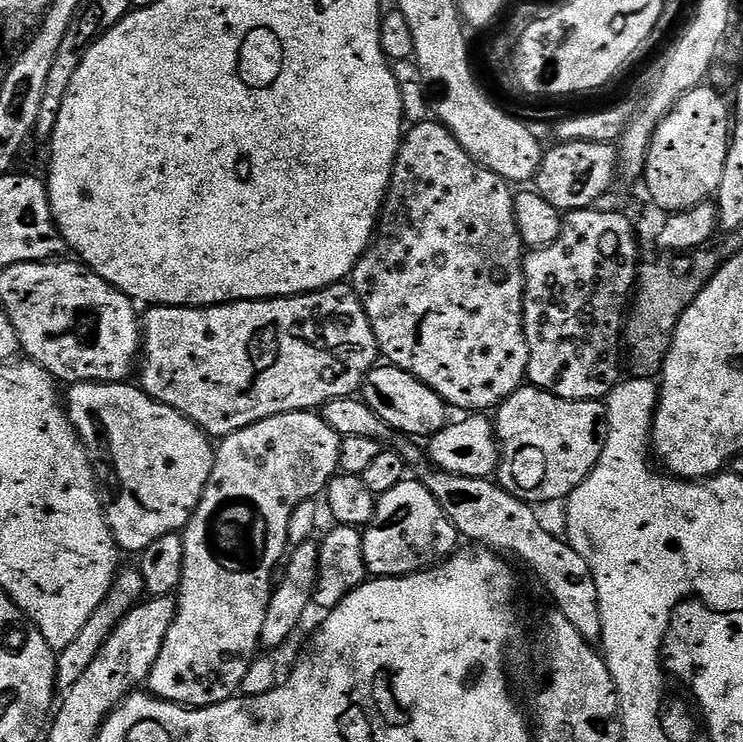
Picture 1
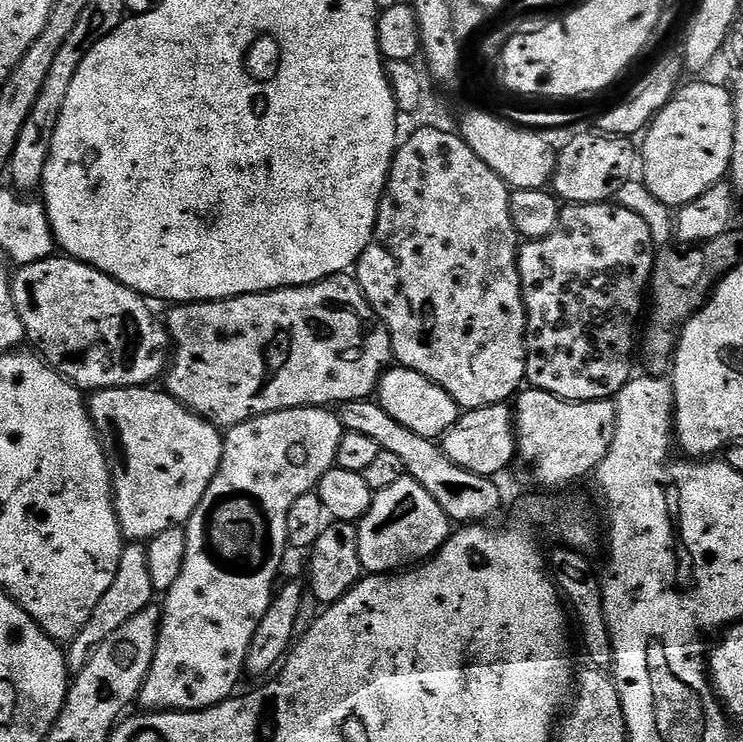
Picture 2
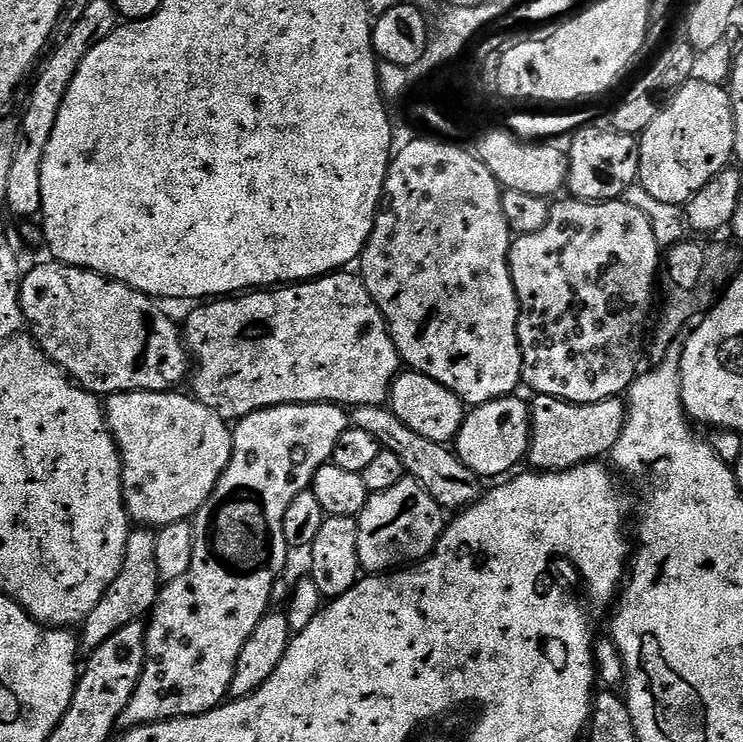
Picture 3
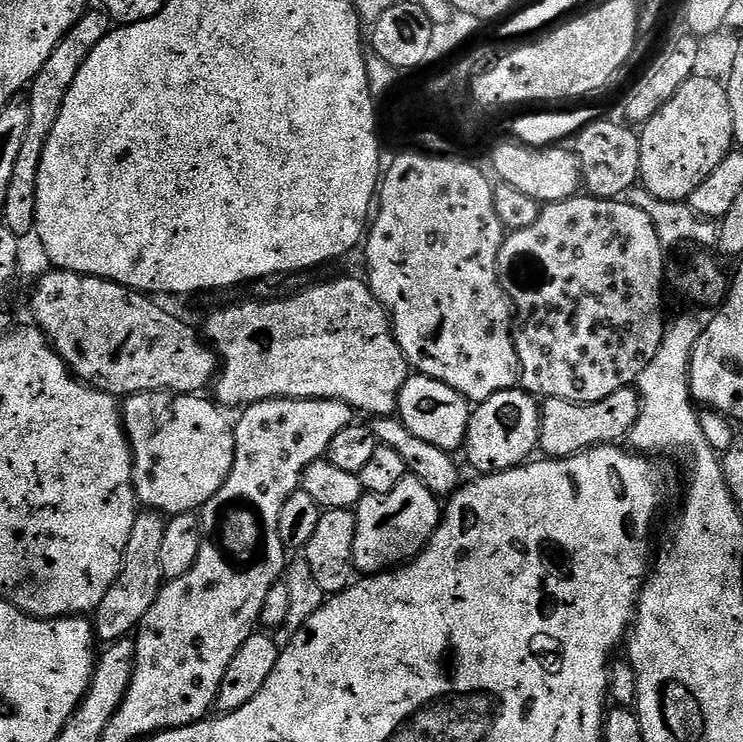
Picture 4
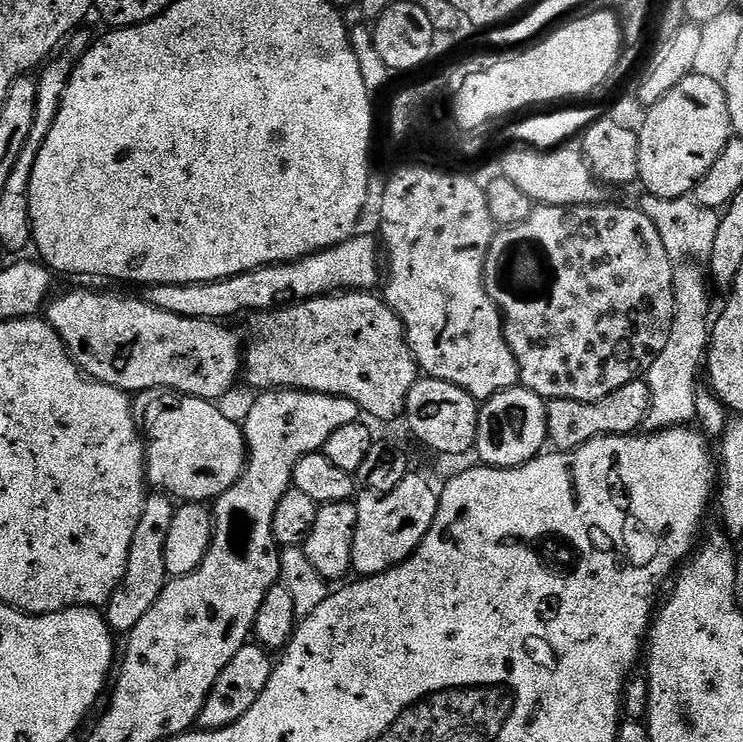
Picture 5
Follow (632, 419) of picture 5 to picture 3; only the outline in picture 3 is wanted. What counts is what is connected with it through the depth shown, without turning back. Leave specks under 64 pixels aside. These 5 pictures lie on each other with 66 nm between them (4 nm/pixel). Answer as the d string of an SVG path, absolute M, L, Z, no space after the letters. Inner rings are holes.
M536 396L531 401L532 436L528 440L527 463L541 472L564 472L579 464L607 457L624 429L626 404L623 399L593 404L571 404L558 398Z

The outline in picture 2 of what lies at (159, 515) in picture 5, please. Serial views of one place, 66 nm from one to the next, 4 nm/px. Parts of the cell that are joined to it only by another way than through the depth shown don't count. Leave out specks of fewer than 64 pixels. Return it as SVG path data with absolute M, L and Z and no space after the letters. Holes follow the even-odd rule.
M128 542L124 545L124 553L118 562L118 574L114 574L114 582L110 582L110 590L102 594L98 606L94 606L94 614L86 621L86 626L67 645L66 655L68 657L69 673L75 674L82 670L86 654L93 652L122 622L134 618L138 610L149 607L153 603L154 589L150 578L150 566L148 565L148 550L143 543Z

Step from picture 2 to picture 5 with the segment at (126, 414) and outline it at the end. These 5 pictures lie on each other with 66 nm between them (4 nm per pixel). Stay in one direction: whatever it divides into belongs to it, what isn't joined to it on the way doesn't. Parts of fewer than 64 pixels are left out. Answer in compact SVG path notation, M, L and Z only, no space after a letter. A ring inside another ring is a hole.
M153 390L135 397L134 411L144 437L146 480L155 491L167 493L180 502L215 502L240 480L244 464L248 461L243 427L237 421L235 424L213 401L171 390Z

